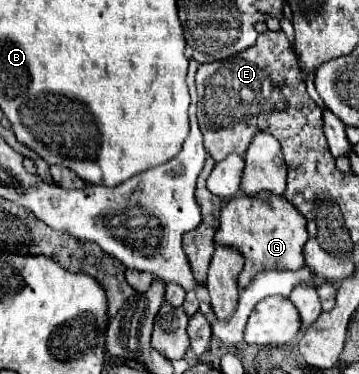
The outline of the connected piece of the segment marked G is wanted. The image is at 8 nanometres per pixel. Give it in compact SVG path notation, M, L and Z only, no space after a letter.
M248 198L228 200L220 212L220 226L214 236L216 246L232 246L244 256L244 270L238 276L238 288L244 290L260 270L298 270L304 266L302 248L308 240L306 220L286 198Z

